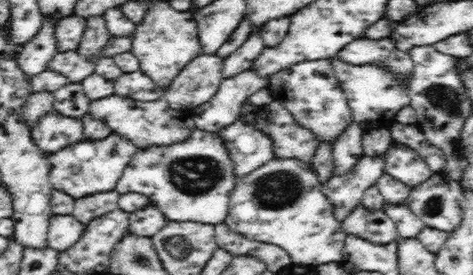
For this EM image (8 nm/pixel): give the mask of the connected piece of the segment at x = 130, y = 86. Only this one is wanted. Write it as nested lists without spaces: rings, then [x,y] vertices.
[[[140,70],[134,73],[123,73],[113,80],[113,84],[114,94],[136,101],[160,100],[166,91],[166,87],[159,87]]]

